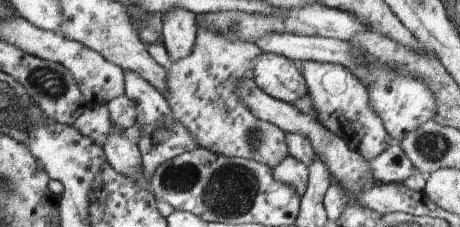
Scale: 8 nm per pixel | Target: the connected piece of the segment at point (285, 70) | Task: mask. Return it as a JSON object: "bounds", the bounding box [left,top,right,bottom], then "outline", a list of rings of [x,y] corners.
{"bounds":[251,52,306,105],"outline":[[[261,52],[252,65],[251,76],[255,86],[270,98],[293,105],[306,94],[305,82],[293,61]]]}

